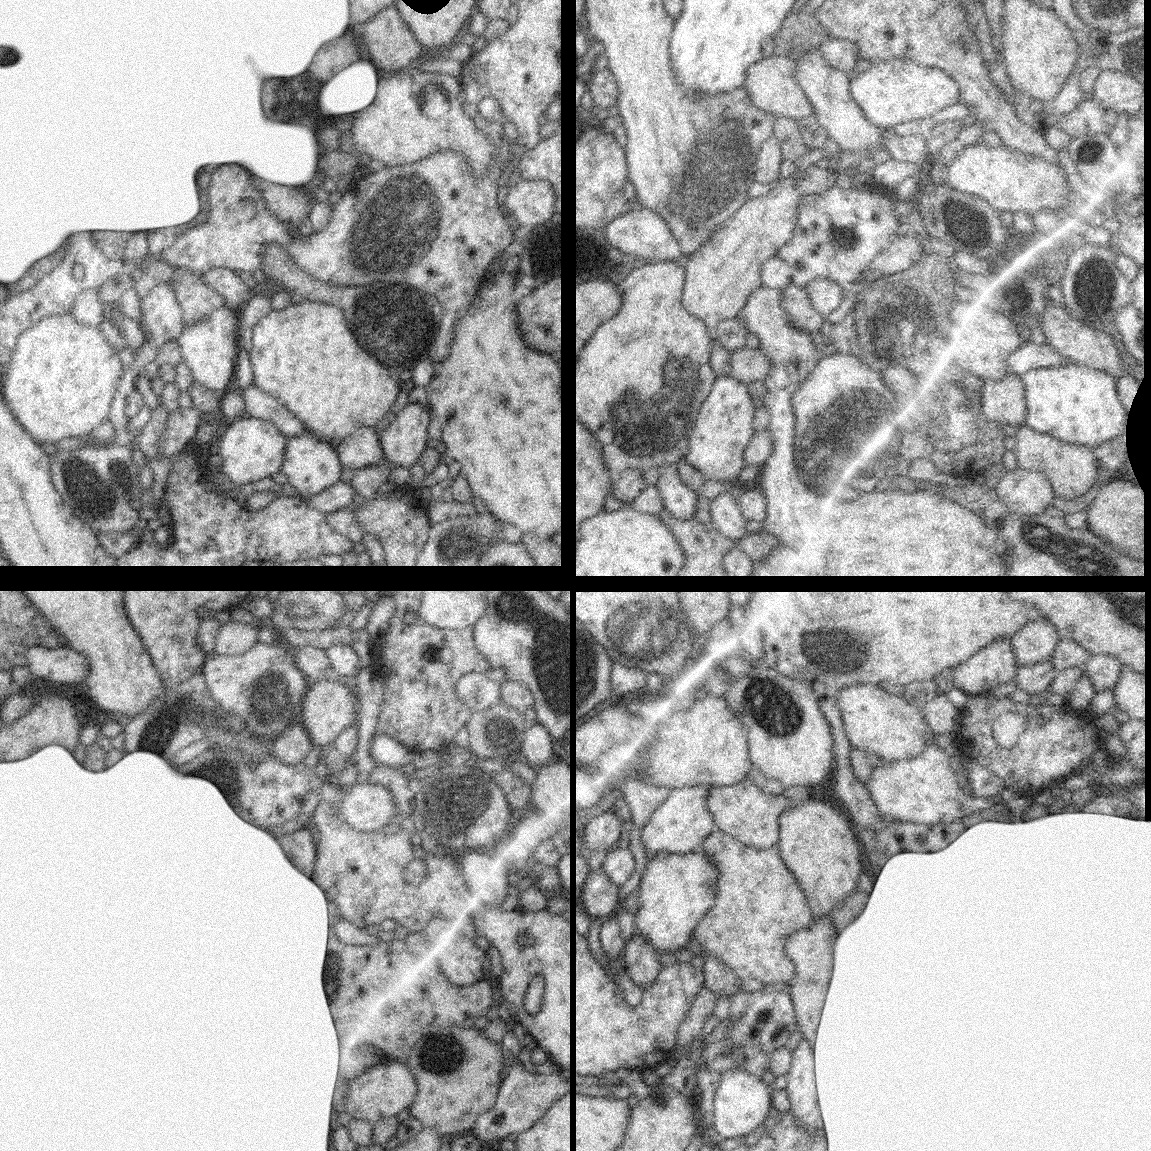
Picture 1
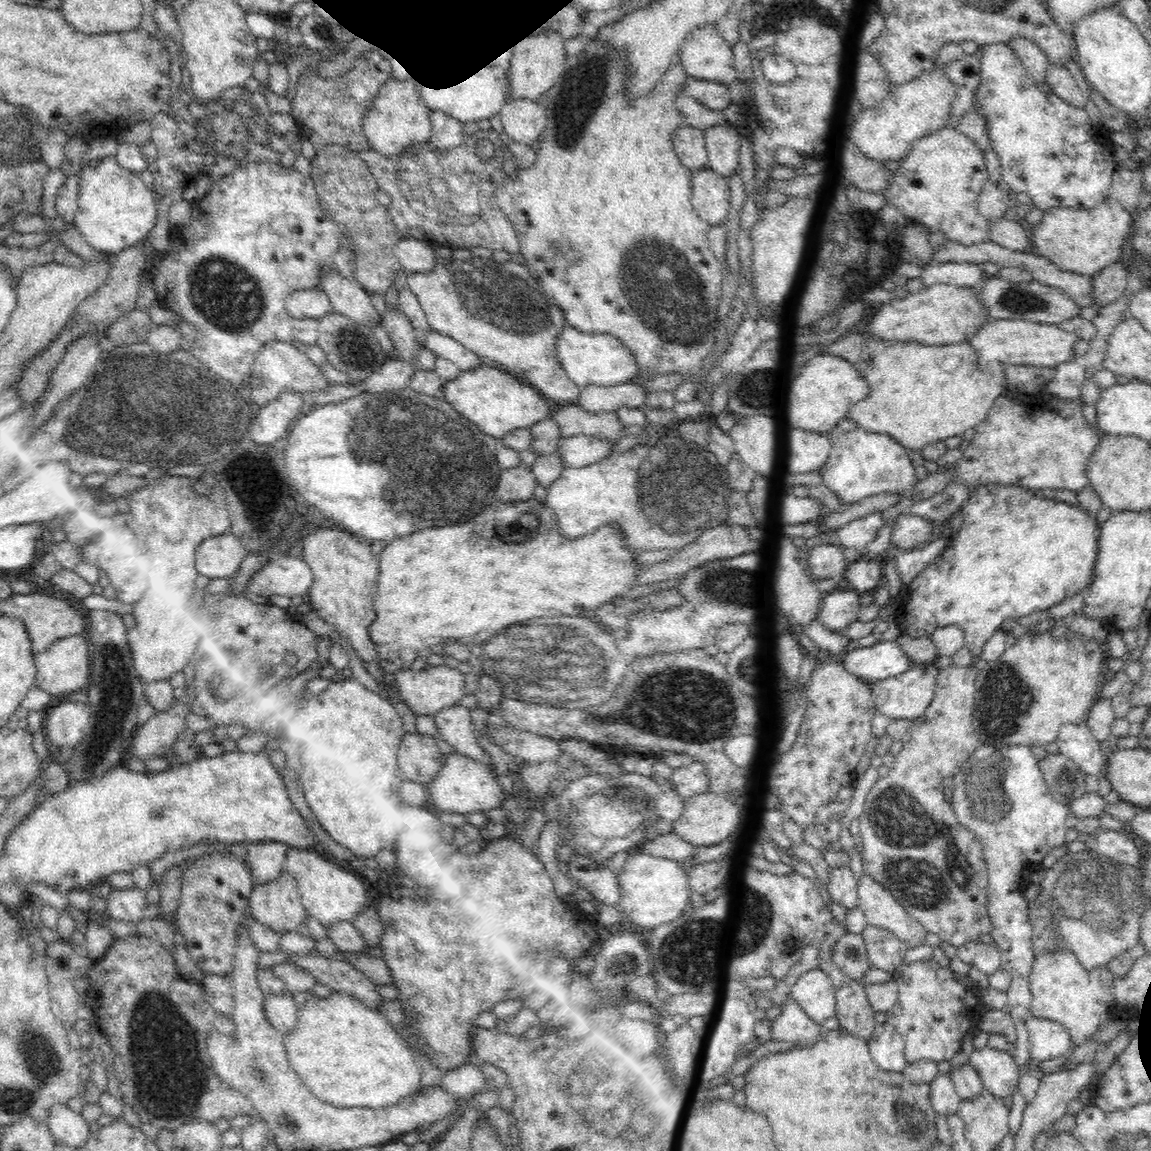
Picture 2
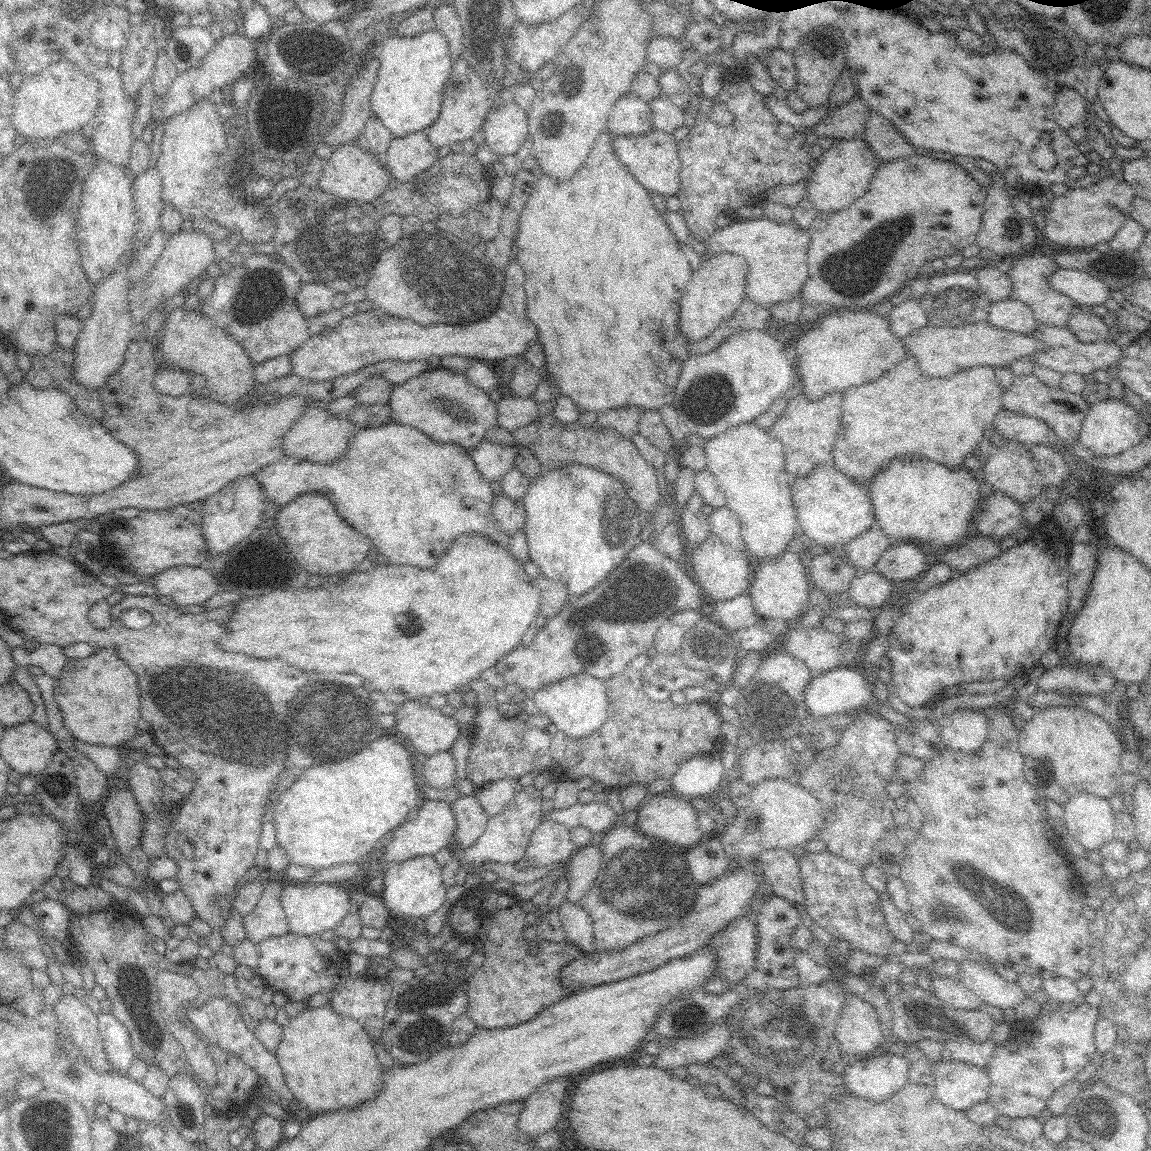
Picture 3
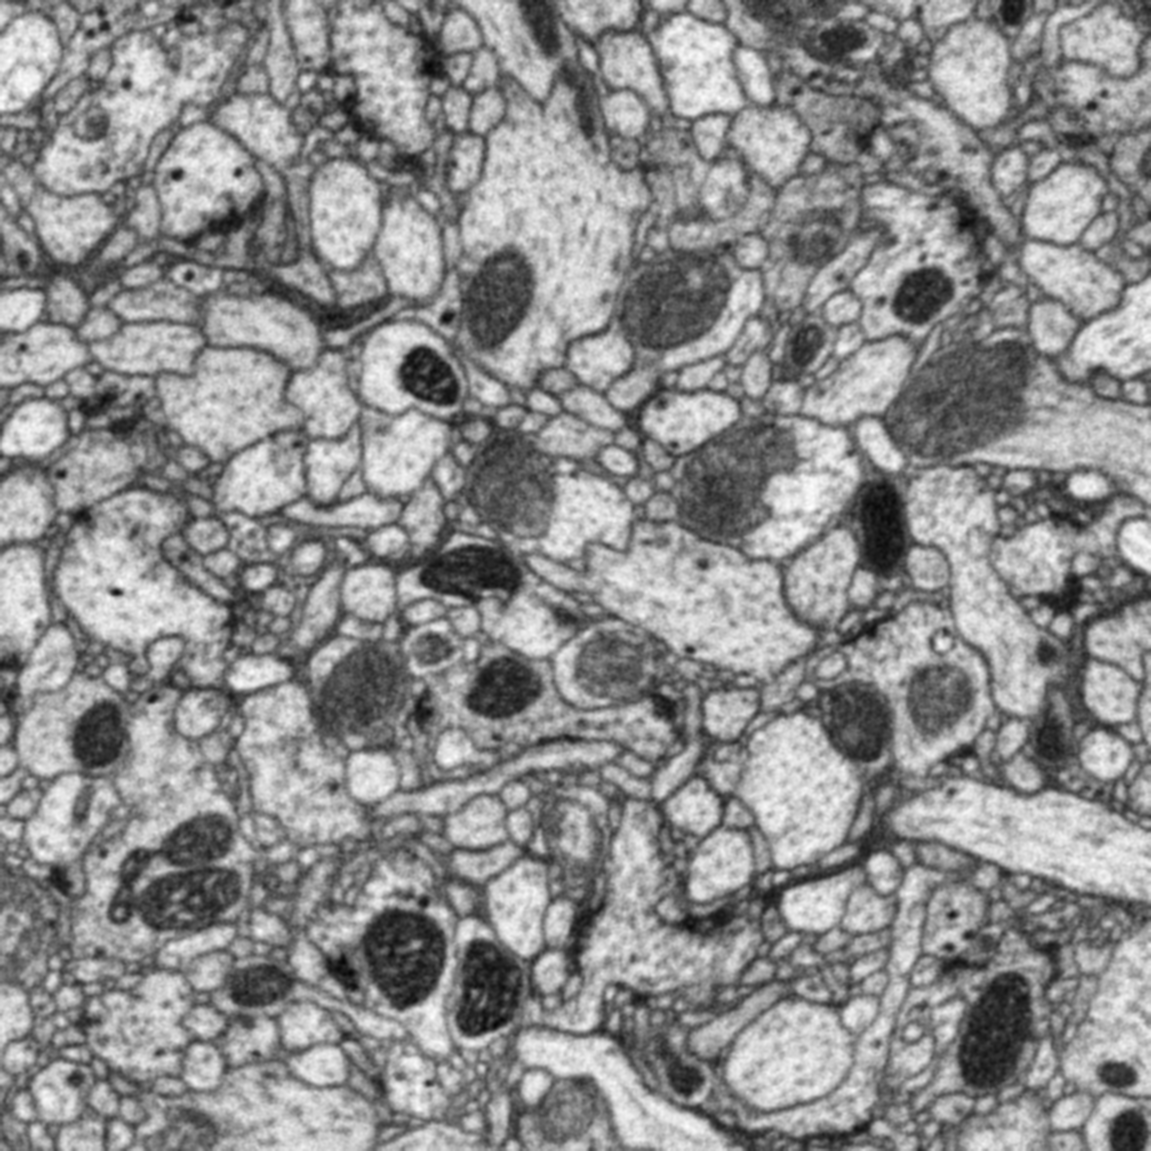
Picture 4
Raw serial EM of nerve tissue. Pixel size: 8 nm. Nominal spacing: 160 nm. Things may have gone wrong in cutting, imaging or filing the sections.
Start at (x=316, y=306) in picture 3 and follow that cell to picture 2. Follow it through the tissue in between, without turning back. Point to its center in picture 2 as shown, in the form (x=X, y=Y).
(x=311, y=303)

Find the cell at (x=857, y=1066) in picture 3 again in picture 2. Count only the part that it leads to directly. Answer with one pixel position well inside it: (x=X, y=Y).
(x=794, y=1024)

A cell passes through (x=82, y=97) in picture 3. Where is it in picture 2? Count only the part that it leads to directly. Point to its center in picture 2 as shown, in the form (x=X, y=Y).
(x=96, y=3)

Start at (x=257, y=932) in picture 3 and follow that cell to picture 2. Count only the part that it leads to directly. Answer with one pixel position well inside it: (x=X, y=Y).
(x=280, y=907)

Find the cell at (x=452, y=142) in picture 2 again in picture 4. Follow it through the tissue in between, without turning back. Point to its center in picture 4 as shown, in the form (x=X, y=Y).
(x=708, y=133)

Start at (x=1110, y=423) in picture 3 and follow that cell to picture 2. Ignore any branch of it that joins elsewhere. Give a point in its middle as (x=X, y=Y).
(x=1134, y=409)

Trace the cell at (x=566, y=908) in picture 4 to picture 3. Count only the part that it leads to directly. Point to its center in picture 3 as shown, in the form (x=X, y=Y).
(x=578, y=927)

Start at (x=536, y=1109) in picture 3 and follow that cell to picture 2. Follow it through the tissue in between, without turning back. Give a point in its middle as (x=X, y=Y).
(x=642, y=1036)

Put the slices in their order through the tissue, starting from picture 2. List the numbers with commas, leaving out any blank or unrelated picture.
2, 4, 1, 3

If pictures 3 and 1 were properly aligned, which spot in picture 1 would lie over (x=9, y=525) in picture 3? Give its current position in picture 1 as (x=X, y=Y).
(x=606, y=20)

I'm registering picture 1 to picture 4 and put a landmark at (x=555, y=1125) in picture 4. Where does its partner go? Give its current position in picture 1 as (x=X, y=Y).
(x=48, y=643)

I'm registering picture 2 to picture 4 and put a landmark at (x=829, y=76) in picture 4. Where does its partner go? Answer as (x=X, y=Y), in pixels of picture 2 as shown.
(x=332, y=70)

